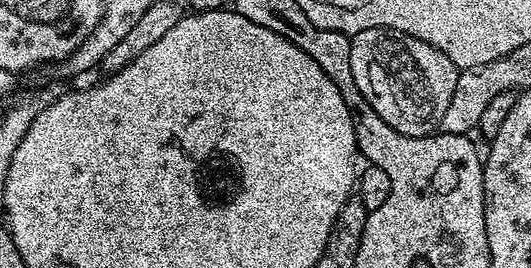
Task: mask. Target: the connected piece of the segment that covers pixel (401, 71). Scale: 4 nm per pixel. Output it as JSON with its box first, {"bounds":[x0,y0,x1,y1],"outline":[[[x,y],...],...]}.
{"bounds":[351,27,459,137],"outline":[[[385,27],[363,29],[352,36],[351,70],[367,105],[371,105],[391,129],[407,137],[431,135],[440,128],[443,113],[447,113],[447,105],[451,105],[459,74],[451,57],[439,53],[435,45]]]}

